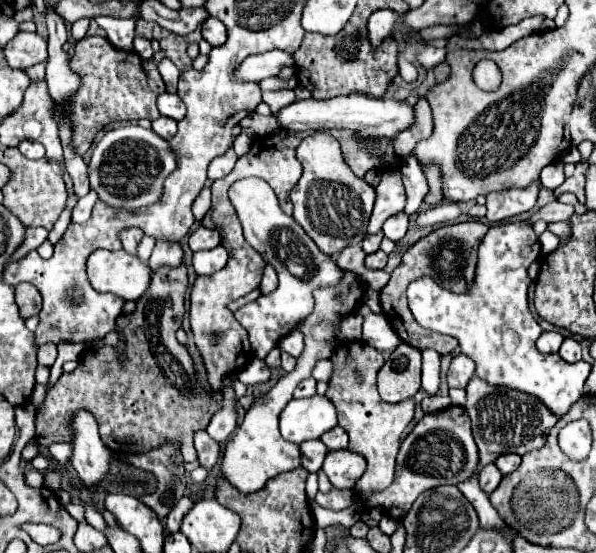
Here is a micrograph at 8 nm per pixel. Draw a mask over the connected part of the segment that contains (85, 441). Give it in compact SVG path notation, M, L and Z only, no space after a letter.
M76 410L70 416L72 432L72 466L86 486L96 484L104 478L110 464L110 450L98 436L96 418L88 410Z

